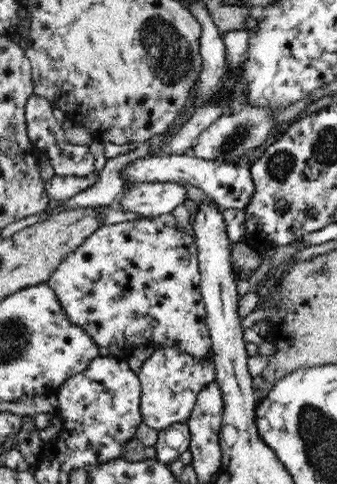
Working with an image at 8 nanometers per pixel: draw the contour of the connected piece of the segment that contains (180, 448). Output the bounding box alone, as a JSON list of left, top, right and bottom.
[155,422,190,465]

